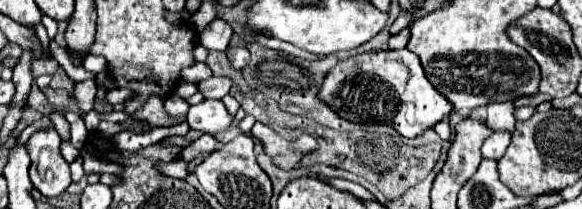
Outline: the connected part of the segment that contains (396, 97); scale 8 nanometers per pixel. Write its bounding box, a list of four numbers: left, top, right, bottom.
[320,49,452,137]

